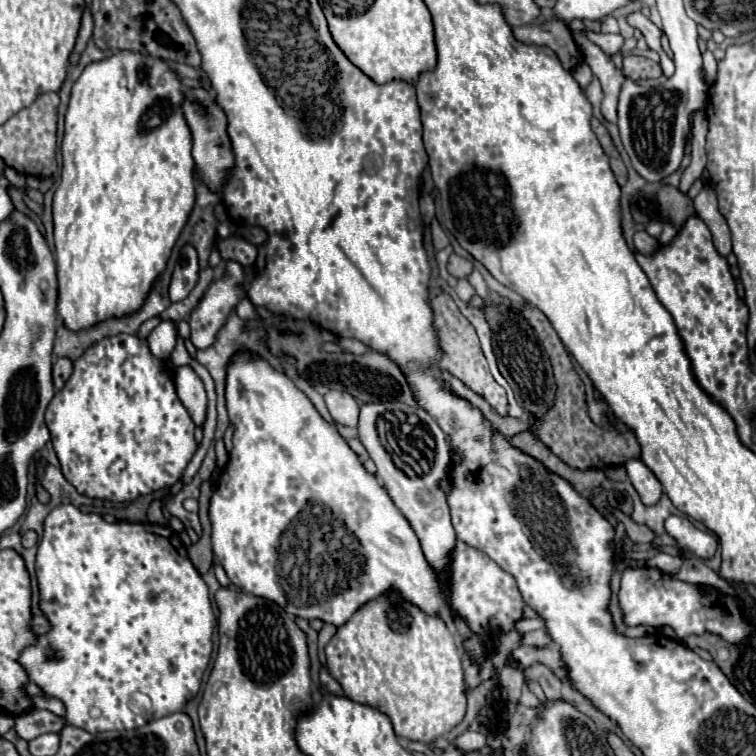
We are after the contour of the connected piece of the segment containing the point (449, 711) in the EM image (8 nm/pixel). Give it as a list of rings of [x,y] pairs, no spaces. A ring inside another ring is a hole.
[[[388,591],[368,603],[364,603],[342,627],[336,629],[334,637],[330,639],[330,643],[326,645],[326,665],[328,665],[328,671],[330,675],[342,685],[342,691],[346,697],[350,697],[352,701],[358,701],[358,703],[368,703],[368,705],[374,705],[378,707],[382,713],[386,713],[390,719],[392,719],[392,725],[394,725],[394,731],[398,737],[404,737],[404,739],[412,739],[412,741],[424,741],[424,743],[432,743],[434,739],[450,733],[464,717],[466,713],[466,685],[462,685],[462,665],[458,665],[458,659],[460,659],[460,653],[456,649],[456,639],[452,635],[452,631],[448,629],[448,625],[444,623],[444,619],[440,617],[434,617],[434,615],[428,615],[424,611],[420,611],[420,607],[408,603],[398,591]]]

